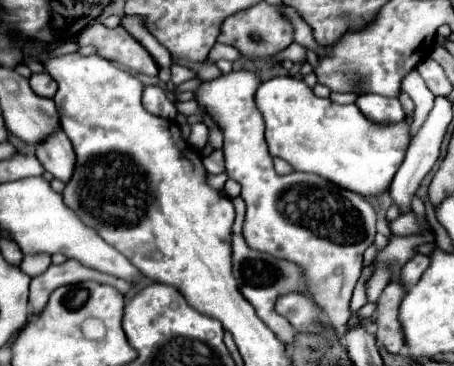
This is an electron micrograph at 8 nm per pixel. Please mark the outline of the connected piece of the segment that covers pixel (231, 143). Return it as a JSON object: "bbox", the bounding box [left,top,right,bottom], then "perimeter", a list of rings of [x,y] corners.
{"bbox":[196,70,376,328],"perimeter":[[[250,70],[240,72],[228,72],[220,74],[214,80],[202,82],[196,90],[196,102],[208,112],[212,118],[216,118],[216,124],[220,126],[224,134],[224,158],[226,158],[226,174],[240,182],[242,186],[242,198],[246,202],[246,244],[258,252],[266,252],[280,260],[290,260],[302,268],[304,282],[308,292],[312,294],[314,302],[322,308],[322,312],[328,316],[330,324],[334,328],[346,326],[350,318],[350,298],[352,290],[358,282],[358,276],[362,272],[362,254],[364,250],[374,242],[376,234],[376,212],[370,206],[366,198],[362,198],[356,192],[344,190],[330,180],[324,180],[318,174],[306,174],[306,172],[292,172],[288,176],[278,176],[274,172],[272,156],[266,148],[264,140],[264,120],[254,104],[256,88],[260,86],[260,76]]]}

